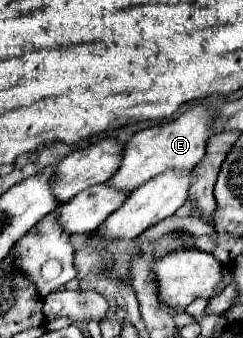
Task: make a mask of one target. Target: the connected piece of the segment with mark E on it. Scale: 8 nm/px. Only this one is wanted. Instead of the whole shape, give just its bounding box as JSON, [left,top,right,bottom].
[108,105,214,193]

